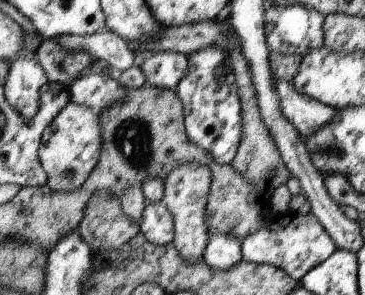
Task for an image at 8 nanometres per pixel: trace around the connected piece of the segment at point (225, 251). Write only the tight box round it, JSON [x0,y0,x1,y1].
[203,233,243,271]

